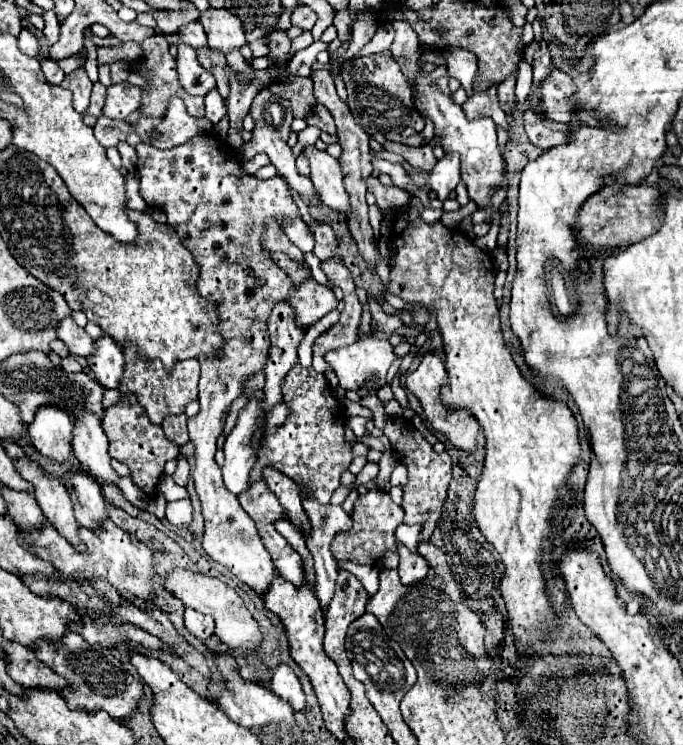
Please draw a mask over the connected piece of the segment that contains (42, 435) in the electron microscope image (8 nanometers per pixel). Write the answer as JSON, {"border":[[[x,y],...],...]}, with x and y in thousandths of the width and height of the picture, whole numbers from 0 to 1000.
{"border":[[[61,548],[53,553],[53,564],[41,572],[50,601],[88,623],[100,620],[105,612],[105,577],[108,566],[85,548]]]}

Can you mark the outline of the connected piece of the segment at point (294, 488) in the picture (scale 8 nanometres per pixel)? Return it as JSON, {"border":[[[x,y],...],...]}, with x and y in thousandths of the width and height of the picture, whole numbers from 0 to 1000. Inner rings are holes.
{"border":[[[387,626],[384,631],[384,644],[389,647],[389,652],[404,663],[404,668],[410,671],[416,687],[419,687],[419,698],[428,701],[436,714],[451,722],[454,719],[454,698],[442,682],[442,671],[439,671],[439,655],[430,644],[425,644],[422,639],[416,639],[413,634],[407,634],[398,626]]]}

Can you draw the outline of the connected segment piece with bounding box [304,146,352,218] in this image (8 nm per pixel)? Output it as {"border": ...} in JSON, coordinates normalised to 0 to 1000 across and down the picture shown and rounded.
{"border":[[[460,196],[445,199],[445,207],[454,215],[454,228],[457,228],[454,239],[463,255],[469,258],[469,268],[489,285],[498,285],[510,293],[515,277],[504,247],[504,234],[498,228],[498,217],[480,209],[477,204],[466,204]]]}

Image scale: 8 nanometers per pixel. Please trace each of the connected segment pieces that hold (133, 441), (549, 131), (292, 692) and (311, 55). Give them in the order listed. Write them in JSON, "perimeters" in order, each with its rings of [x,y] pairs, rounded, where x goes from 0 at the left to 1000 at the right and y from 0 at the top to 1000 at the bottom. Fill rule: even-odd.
{"perimeters":[[[[184,529],[179,540],[152,550],[149,574],[161,593],[161,612],[173,620],[182,620],[193,631],[193,644],[205,658],[211,658],[214,663],[225,663],[225,652],[240,636],[240,623],[264,609],[261,599],[243,591],[237,574],[223,569],[217,558],[211,558],[211,550],[199,542],[199,532],[193,529]]],[[[782,148],[767,150],[767,174],[770,174],[776,191],[794,201],[826,193],[832,188],[832,177],[835,177],[832,166],[796,161],[796,156],[785,153]]],[[[410,889],[404,894],[395,926],[404,934],[410,934],[413,940],[419,940],[430,953],[442,953],[445,950],[445,926],[439,921],[436,907],[430,905],[428,897],[422,897],[422,891]]],[[[460,56],[460,59],[454,59],[451,64],[436,67],[436,70],[430,72],[430,78],[425,81],[425,86],[422,86],[422,99],[454,102],[457,86],[463,83],[466,70],[471,70],[471,67],[480,67],[480,59],[474,59],[474,56]]]]}

